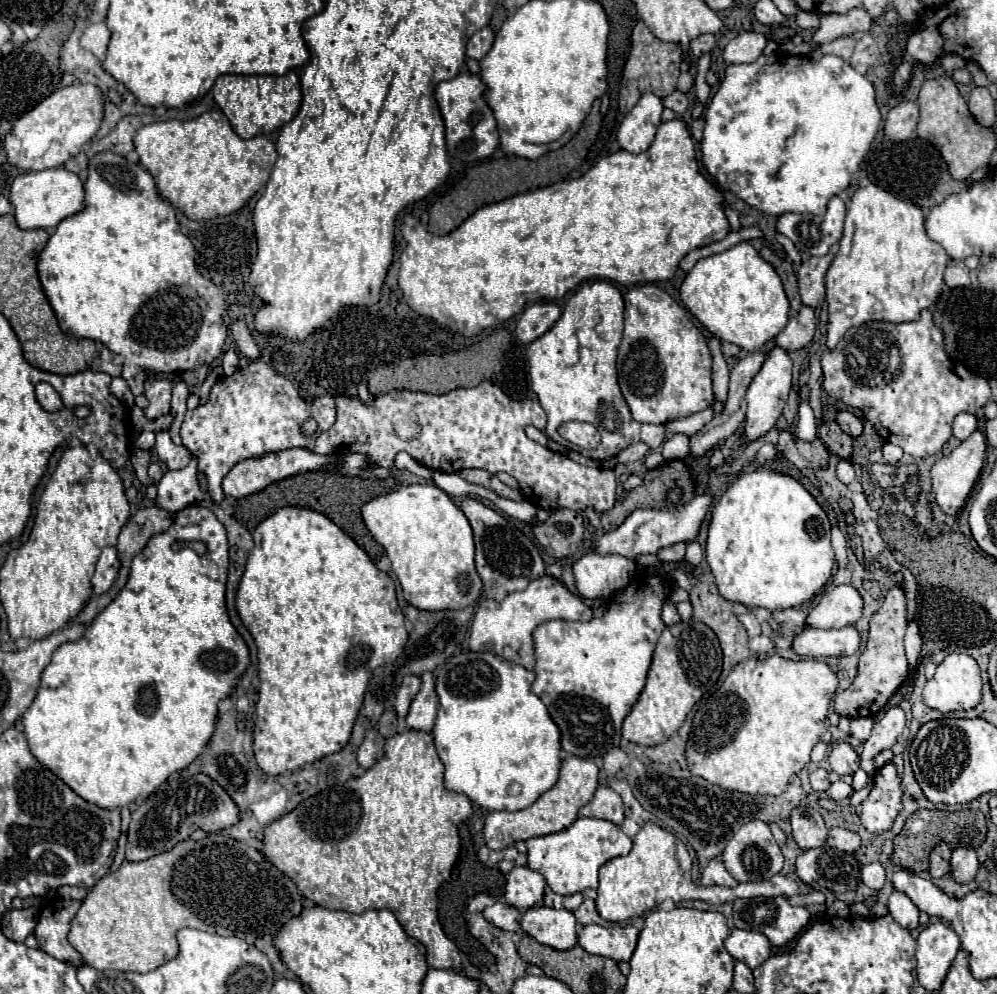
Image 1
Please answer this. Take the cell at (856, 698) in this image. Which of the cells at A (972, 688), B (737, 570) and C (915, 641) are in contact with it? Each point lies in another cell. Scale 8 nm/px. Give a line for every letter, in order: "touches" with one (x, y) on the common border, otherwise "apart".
A: apart
B: apart
C: touches (904, 648)

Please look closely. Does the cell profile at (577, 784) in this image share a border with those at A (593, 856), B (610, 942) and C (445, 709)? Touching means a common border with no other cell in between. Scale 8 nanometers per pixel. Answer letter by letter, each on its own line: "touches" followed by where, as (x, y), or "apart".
A: touches (553, 832)
B: apart
C: touches (536, 799)

